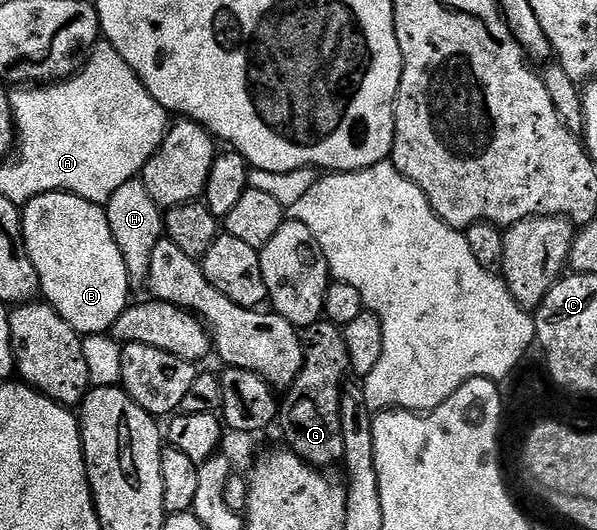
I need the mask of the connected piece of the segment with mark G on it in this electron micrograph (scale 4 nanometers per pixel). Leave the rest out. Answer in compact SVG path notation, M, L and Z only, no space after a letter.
M322 318L310 324L301 336L301 346L305 349L305 361L295 378L295 382L284 393L279 404L279 428L286 440L288 451L315 468L329 470L332 464L340 465L345 459L343 434L339 422L339 402L341 389L350 371L349 351L344 331L336 324Z

